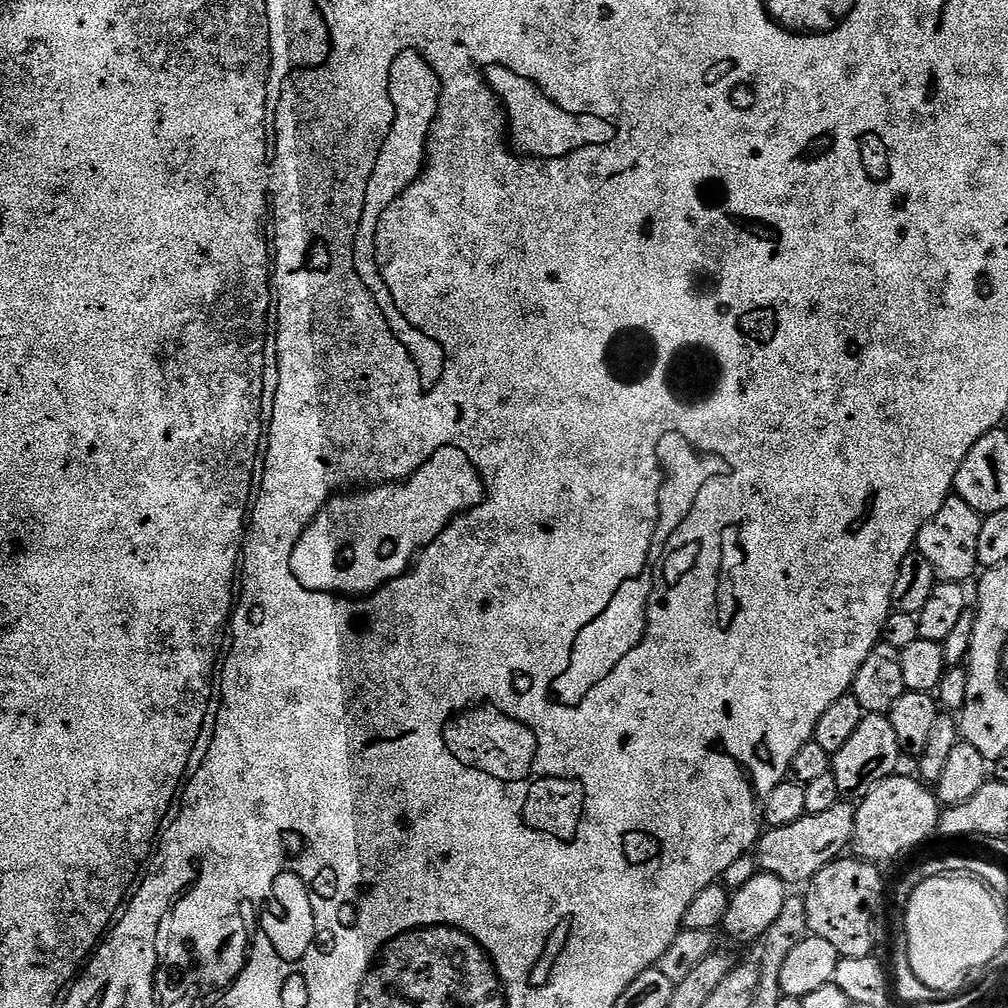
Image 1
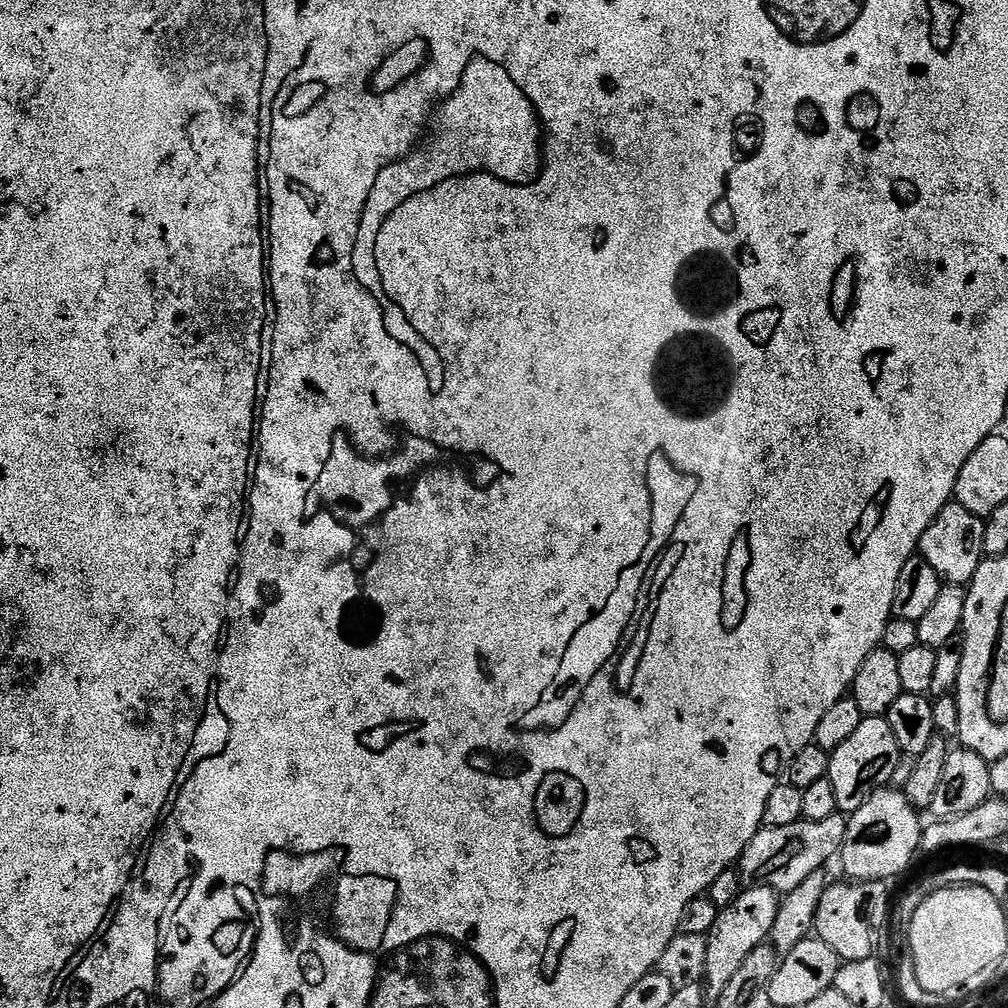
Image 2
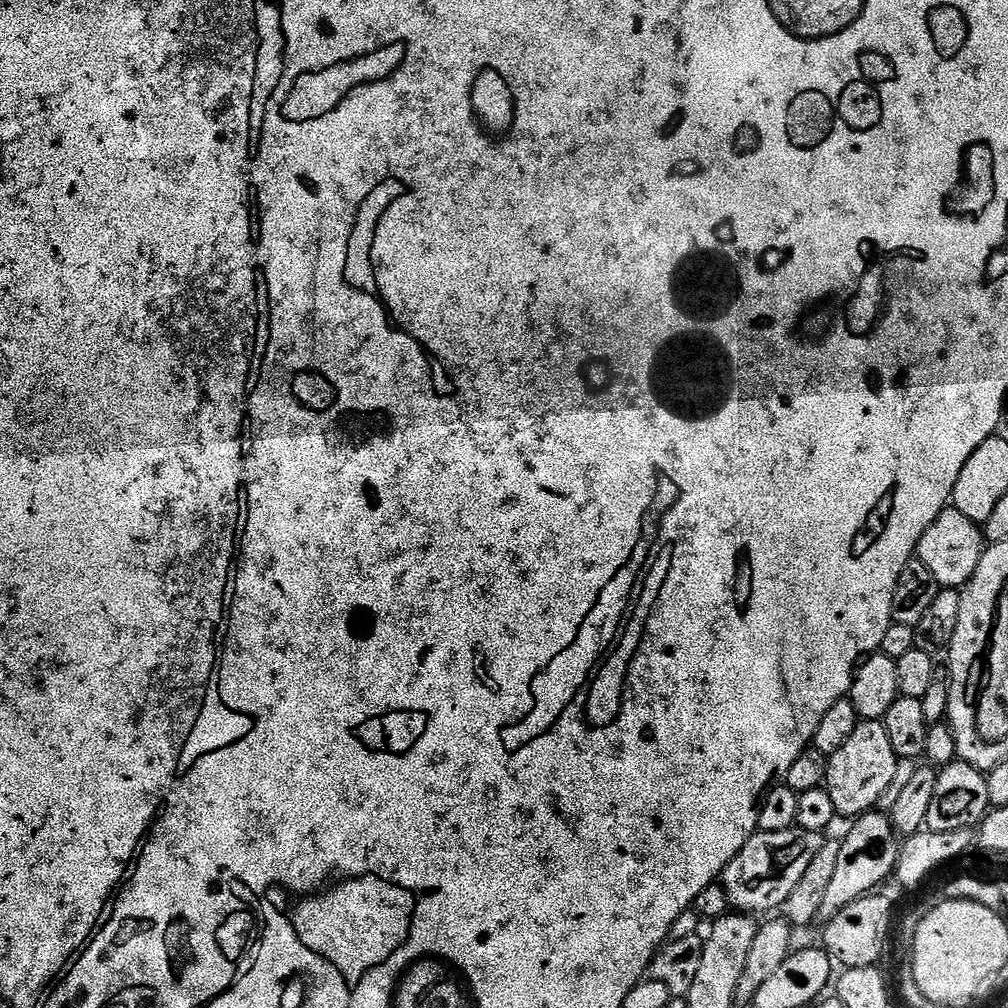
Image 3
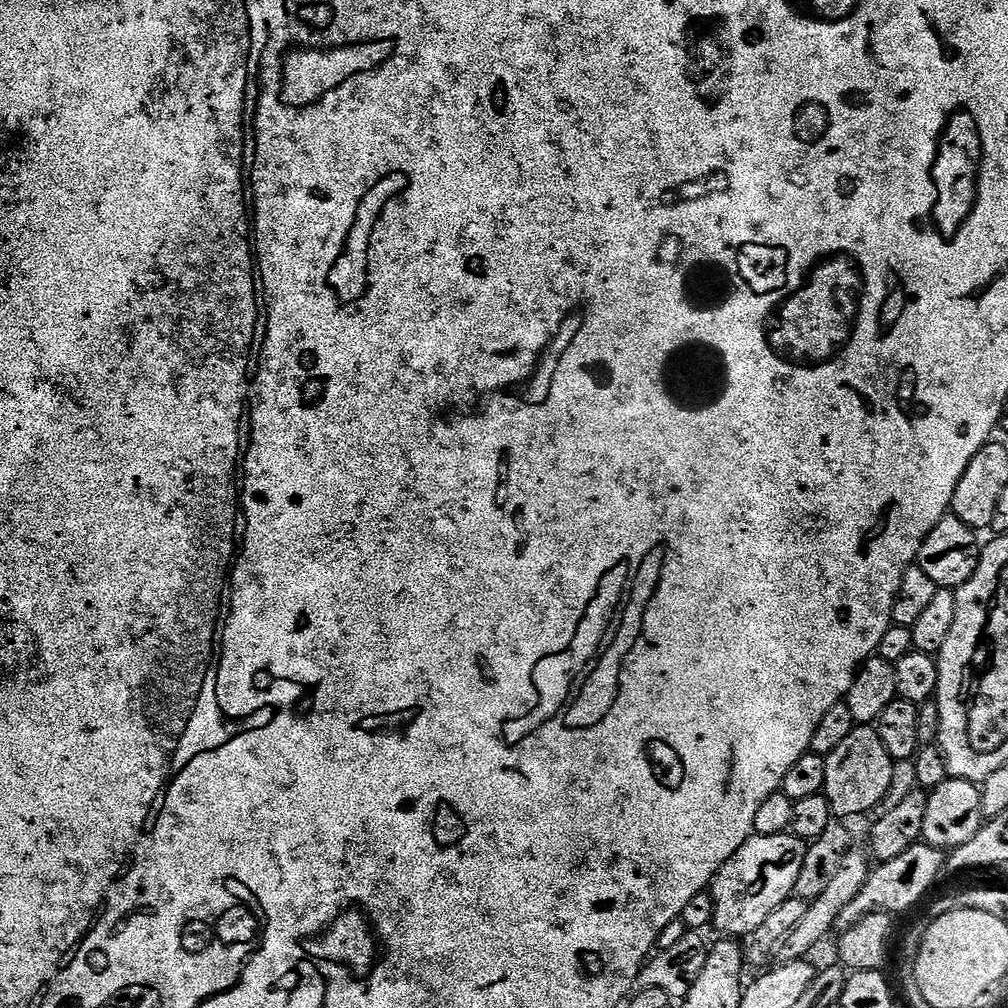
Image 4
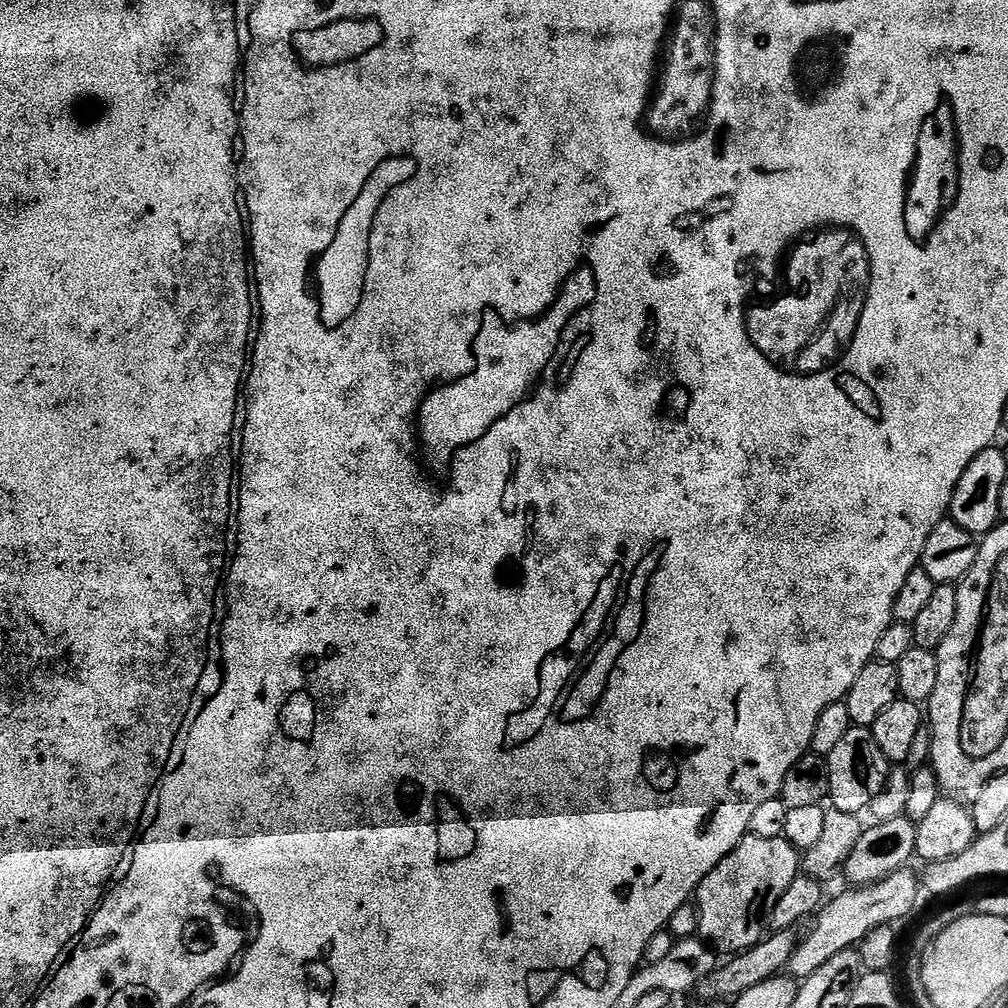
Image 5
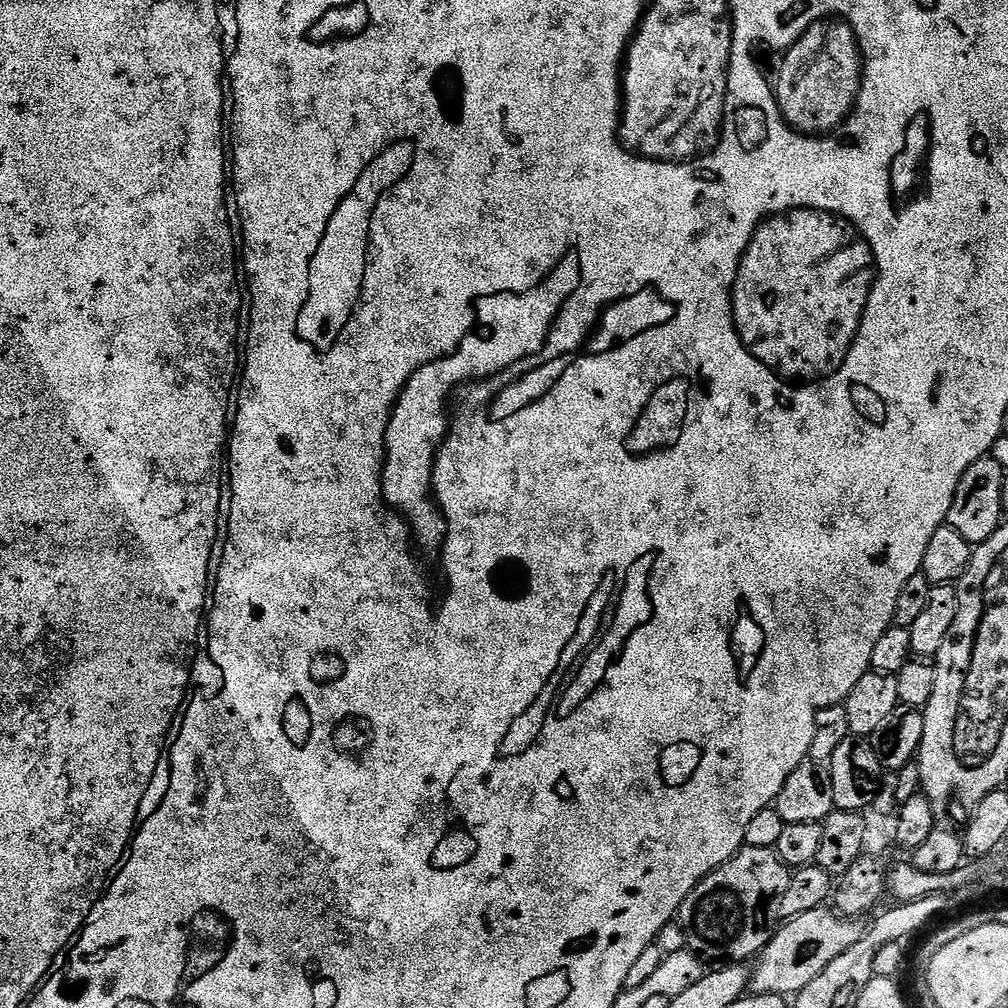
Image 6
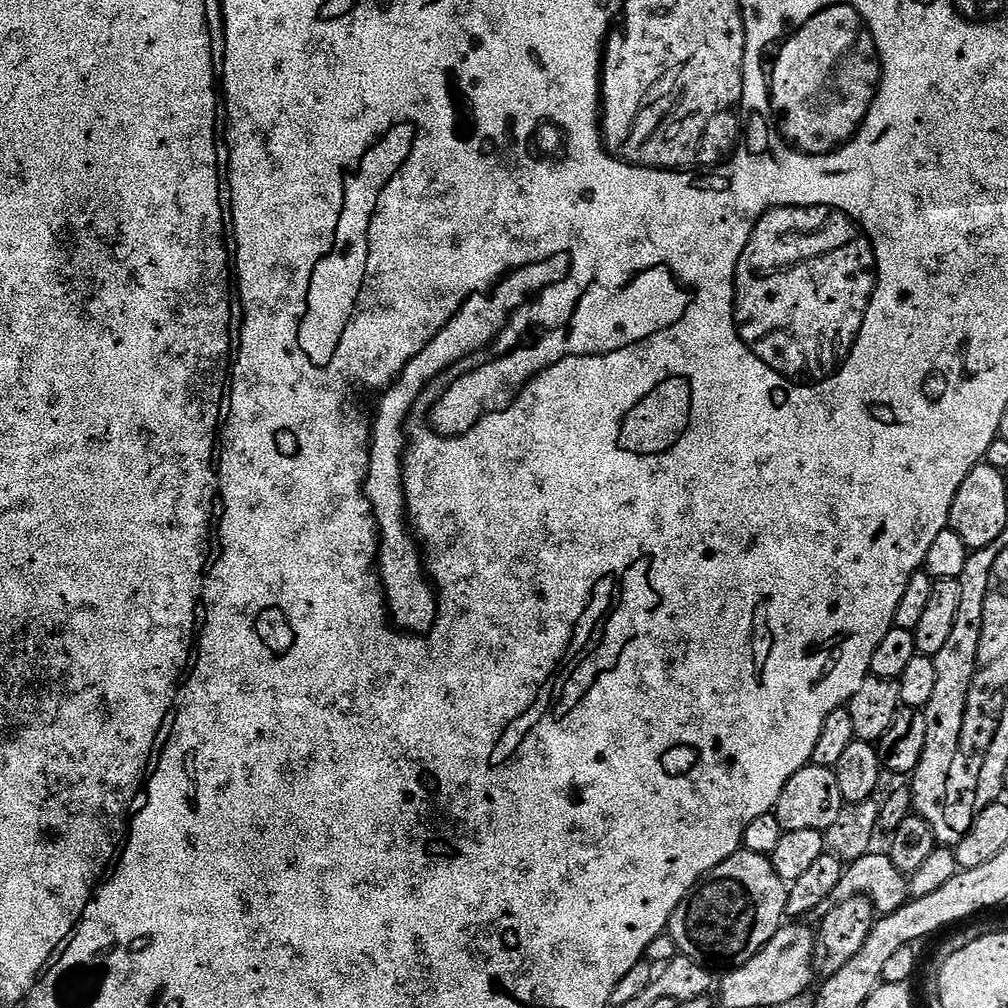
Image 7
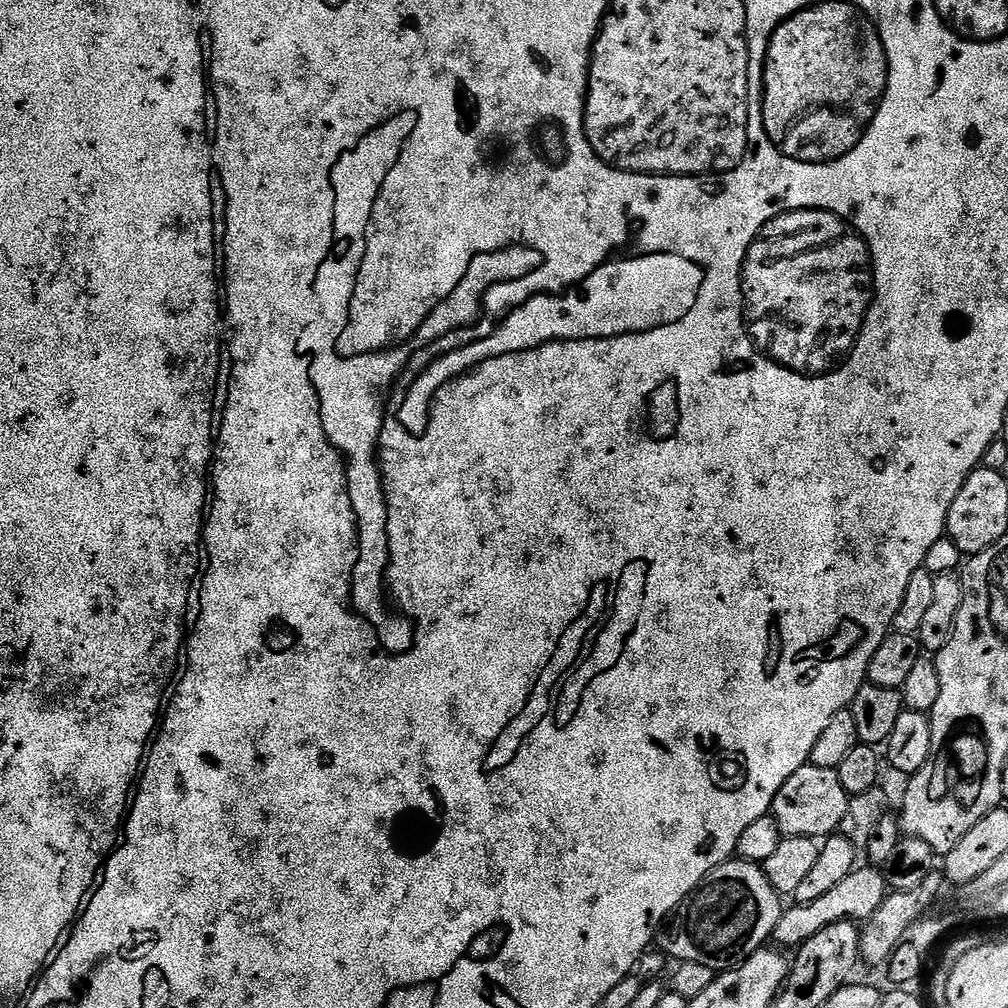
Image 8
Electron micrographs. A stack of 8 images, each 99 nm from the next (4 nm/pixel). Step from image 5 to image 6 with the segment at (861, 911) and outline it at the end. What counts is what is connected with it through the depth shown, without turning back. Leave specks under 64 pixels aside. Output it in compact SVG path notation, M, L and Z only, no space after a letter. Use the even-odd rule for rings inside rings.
M831 907L806 910L806 914L785 919L781 928L777 927L772 934L772 941L764 947L758 957L752 973L751 991L755 994L774 994L785 998L795 997L801 992L838 954L844 953L858 938L863 936L866 928L859 919L840 915Z

